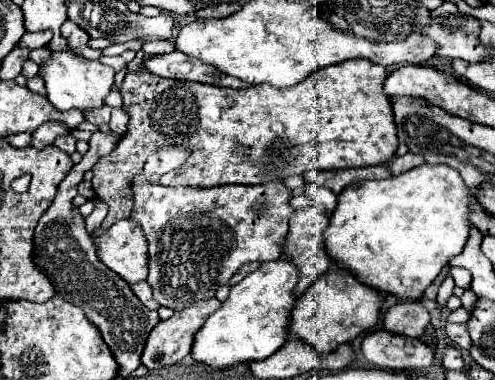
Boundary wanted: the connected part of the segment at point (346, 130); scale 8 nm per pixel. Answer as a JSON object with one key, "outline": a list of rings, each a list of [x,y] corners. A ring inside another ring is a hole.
{"outline":[[[348,59],[334,67],[314,71],[302,83],[288,89],[274,89],[272,85],[252,85],[248,89],[228,89],[204,83],[172,81],[148,73],[140,67],[136,73],[128,73],[122,83],[122,109],[128,113],[128,131],[114,147],[114,151],[94,165],[92,189],[98,199],[108,205],[108,215],[102,227],[130,217],[132,211],[132,179],[142,173],[148,155],[158,147],[190,147],[190,159],[178,169],[160,175],[162,185],[172,187],[216,187],[216,185],[258,185],[268,181],[282,181],[288,175],[302,175],[306,171],[338,170],[368,165],[380,165],[394,157],[398,149],[398,131],[394,125],[394,113],[390,99],[382,91],[386,79],[382,65],[366,59]]]}

